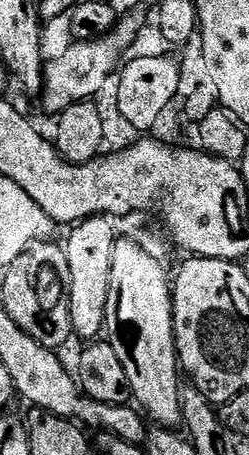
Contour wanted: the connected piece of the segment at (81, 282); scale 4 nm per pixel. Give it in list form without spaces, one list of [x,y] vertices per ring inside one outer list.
[[[108,217],[87,218],[72,227],[69,239],[63,242],[69,269],[69,293],[67,301],[71,312],[71,324],[74,335],[79,339],[97,340],[105,330],[105,313],[107,312],[107,296],[111,288],[111,260],[115,252],[115,244],[119,237],[113,231],[114,223]]]

